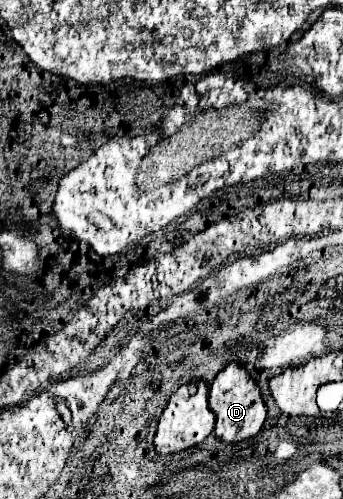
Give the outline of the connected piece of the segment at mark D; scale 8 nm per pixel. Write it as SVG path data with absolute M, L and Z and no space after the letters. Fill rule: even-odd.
M238 363L226 365L216 375L210 387L210 411L216 415L214 433L222 443L240 443L252 439L262 429L266 419L266 405L260 397L260 389Z

